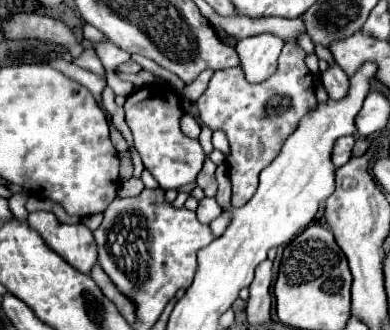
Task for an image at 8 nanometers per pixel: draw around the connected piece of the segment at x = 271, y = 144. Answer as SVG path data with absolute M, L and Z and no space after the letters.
M285 43L277 73L257 85L245 81L239 67L221 69L211 77L209 89L197 101L203 123L207 123L213 131L221 129L227 133L227 175L233 185L233 207L243 207L255 195L261 169L279 155L285 139L297 129L299 121L309 113L309 109L317 105L315 81L305 65L305 55L307 53L301 47Z

